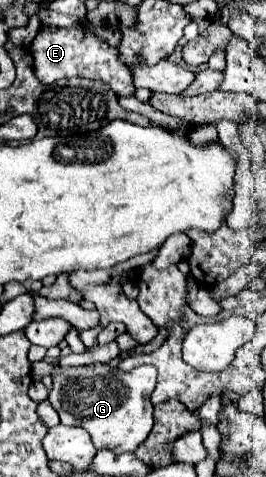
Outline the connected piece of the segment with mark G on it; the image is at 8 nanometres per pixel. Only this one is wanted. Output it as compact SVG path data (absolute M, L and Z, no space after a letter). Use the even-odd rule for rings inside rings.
M99 366L57 368L53 372L53 388L49 400L59 412L61 424L85 428L97 448L111 448L115 452L133 452L153 428L153 404L149 400L155 388L157 370L149 366L131 372L111 370Z

